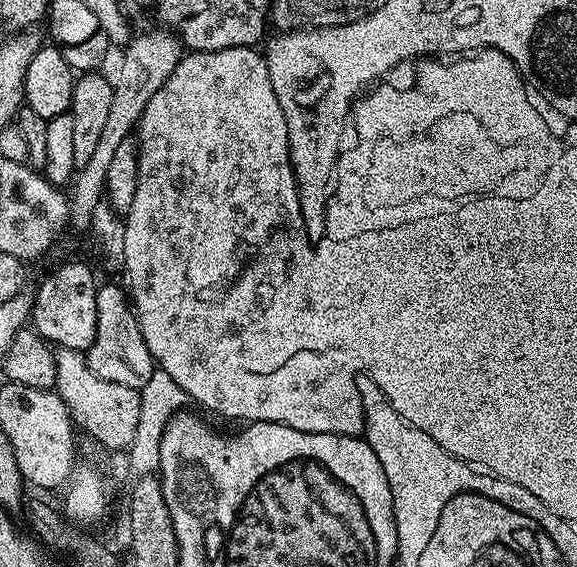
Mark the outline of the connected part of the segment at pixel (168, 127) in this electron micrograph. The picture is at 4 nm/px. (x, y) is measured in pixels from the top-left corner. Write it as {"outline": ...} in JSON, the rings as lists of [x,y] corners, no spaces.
{"outline":[[[237,45],[207,53],[187,52],[171,77],[144,107],[136,126],[136,144],[136,195],[132,198],[132,207],[124,215],[125,284],[155,366],[167,372],[191,402],[203,405],[210,413],[242,421],[238,423],[271,421],[305,433],[362,437],[366,416],[360,403],[358,378],[365,375],[388,395],[394,402],[394,410],[405,421],[412,423],[412,427],[420,427],[424,435],[430,435],[430,221],[423,219],[422,225],[414,225],[414,229],[398,229],[398,233],[386,233],[386,237],[370,237],[370,241],[360,242],[347,241],[350,233],[358,233],[358,221],[346,221],[346,225],[327,225],[327,229],[334,229],[334,237],[342,233],[342,241],[326,239],[315,244],[306,234],[304,215],[300,215],[298,180],[290,162],[288,123],[284,111],[280,111],[280,99],[276,99],[276,91],[272,91],[266,58],[257,48]]]}

